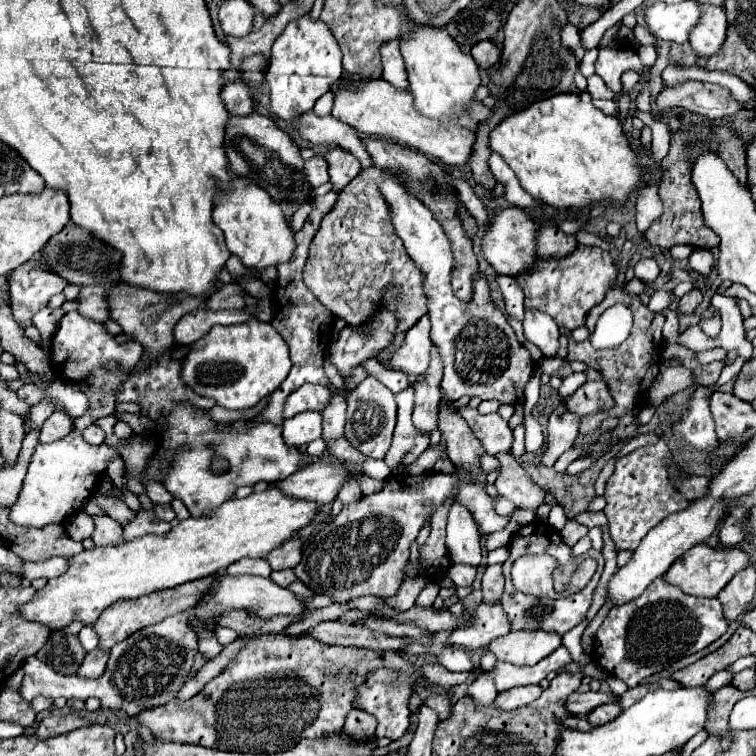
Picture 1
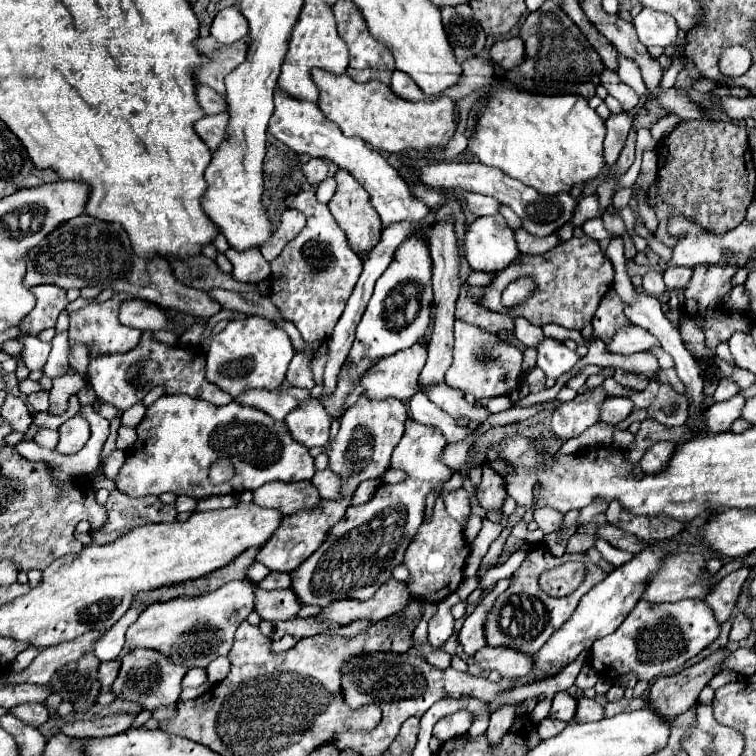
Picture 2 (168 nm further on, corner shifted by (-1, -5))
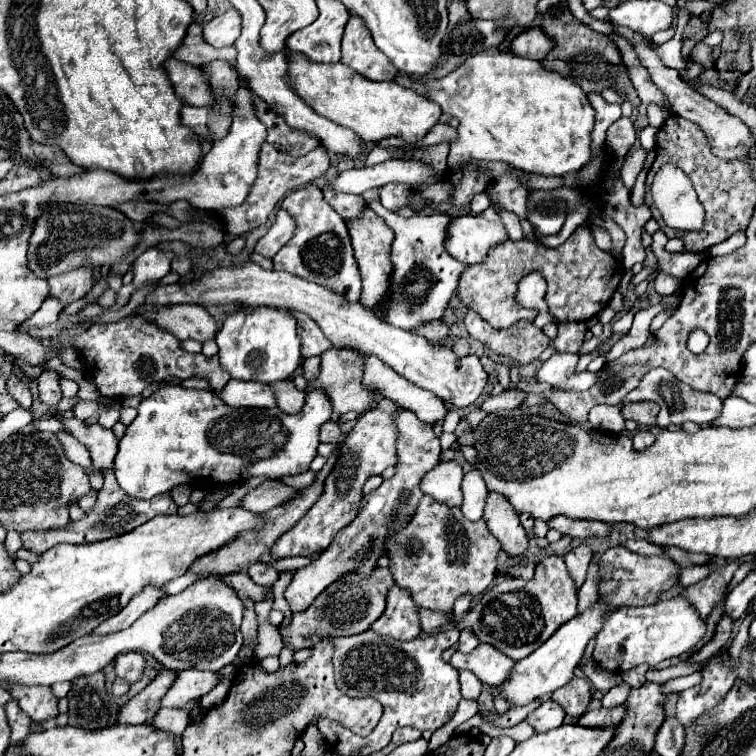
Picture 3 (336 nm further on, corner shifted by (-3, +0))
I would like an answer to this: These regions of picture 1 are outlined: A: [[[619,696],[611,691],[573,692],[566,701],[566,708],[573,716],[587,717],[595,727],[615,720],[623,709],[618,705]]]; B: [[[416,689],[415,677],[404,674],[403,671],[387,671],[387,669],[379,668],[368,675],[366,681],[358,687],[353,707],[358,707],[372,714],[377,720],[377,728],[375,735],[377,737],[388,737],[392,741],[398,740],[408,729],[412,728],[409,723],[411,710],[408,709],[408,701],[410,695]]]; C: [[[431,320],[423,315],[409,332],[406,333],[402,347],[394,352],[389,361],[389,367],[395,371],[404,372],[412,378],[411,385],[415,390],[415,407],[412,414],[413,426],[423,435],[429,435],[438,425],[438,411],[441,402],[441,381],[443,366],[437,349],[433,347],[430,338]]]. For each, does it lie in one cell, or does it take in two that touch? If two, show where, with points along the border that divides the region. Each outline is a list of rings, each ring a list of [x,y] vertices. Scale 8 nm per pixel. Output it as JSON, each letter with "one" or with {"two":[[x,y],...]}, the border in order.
{"A":{"two":[[617,703],[605,703],[596,707],[586,716]]},"B":"one","C":{"two":[[433,347],[430,350],[429,365],[424,373],[412,378]]}}

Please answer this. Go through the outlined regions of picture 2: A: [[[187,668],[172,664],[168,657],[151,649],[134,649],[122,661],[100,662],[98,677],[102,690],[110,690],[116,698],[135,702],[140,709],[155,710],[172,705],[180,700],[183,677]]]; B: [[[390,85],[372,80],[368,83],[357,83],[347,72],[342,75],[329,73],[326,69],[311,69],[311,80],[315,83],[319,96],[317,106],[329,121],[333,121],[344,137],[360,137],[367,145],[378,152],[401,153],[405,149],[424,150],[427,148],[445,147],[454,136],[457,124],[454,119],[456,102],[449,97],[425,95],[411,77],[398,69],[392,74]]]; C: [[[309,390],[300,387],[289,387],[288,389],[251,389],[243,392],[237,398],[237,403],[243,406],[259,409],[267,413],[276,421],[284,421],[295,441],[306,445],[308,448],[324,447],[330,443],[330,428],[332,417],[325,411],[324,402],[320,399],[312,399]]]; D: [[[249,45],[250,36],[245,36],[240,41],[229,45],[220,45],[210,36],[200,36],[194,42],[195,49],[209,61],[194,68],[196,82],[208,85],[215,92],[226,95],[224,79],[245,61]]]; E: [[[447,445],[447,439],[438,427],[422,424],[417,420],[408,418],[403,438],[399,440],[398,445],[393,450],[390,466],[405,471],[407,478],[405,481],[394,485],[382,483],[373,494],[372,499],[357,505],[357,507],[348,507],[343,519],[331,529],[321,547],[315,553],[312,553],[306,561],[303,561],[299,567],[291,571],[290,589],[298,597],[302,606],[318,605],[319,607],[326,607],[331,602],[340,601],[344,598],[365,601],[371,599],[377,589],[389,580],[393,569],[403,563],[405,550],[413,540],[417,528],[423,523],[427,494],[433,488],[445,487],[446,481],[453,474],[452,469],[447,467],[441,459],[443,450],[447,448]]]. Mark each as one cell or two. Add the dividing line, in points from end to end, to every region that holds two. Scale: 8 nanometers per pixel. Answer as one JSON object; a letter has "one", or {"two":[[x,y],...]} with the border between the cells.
{"A":{"two":[[120,661],[118,674],[109,689]]},"B":{"two":[[390,85],[390,88],[398,96],[407,100],[428,100],[441,95]]},"C":{"two":[[311,399],[300,402],[284,420]]},"D":"one","E":"one"}

